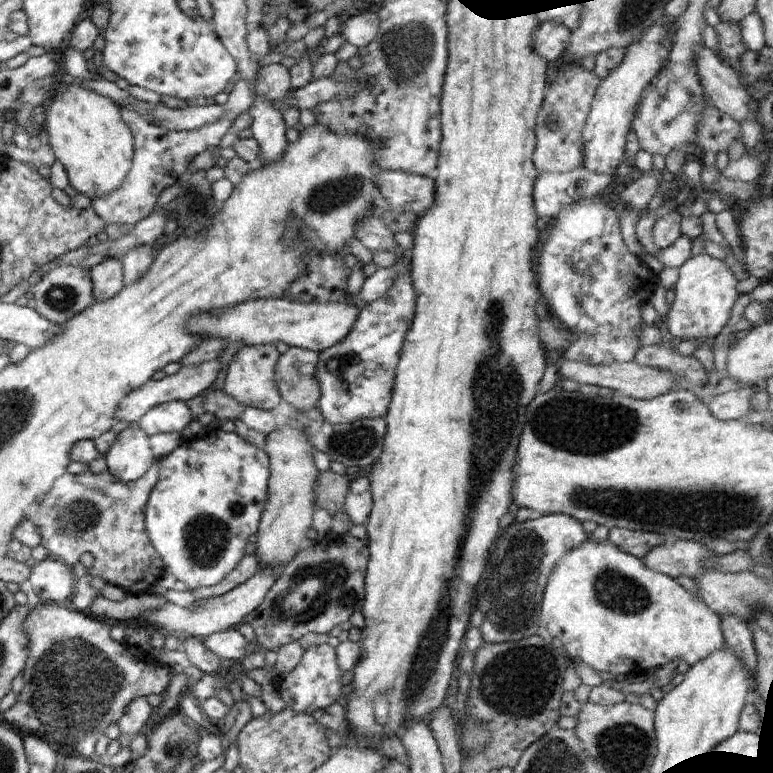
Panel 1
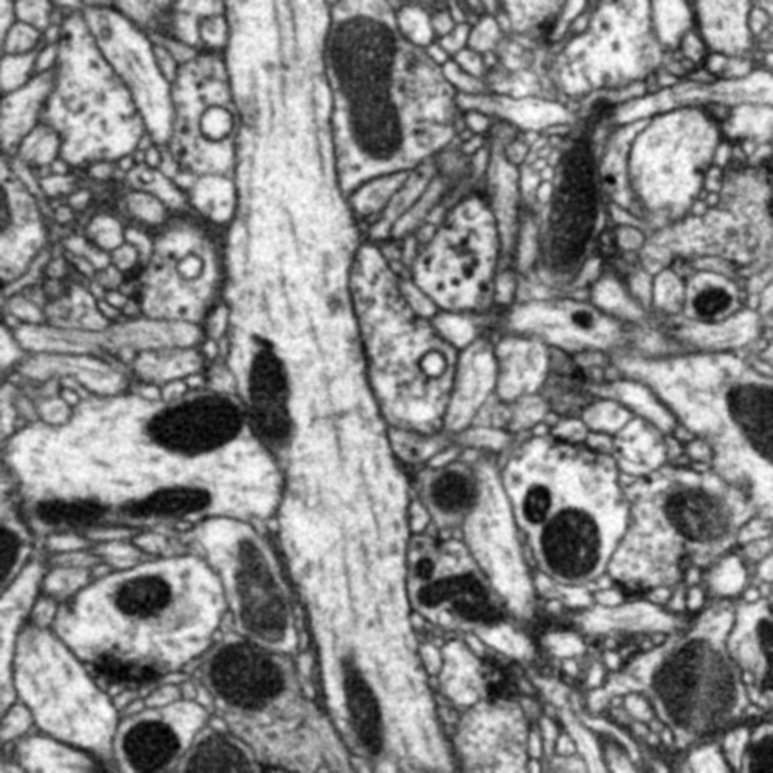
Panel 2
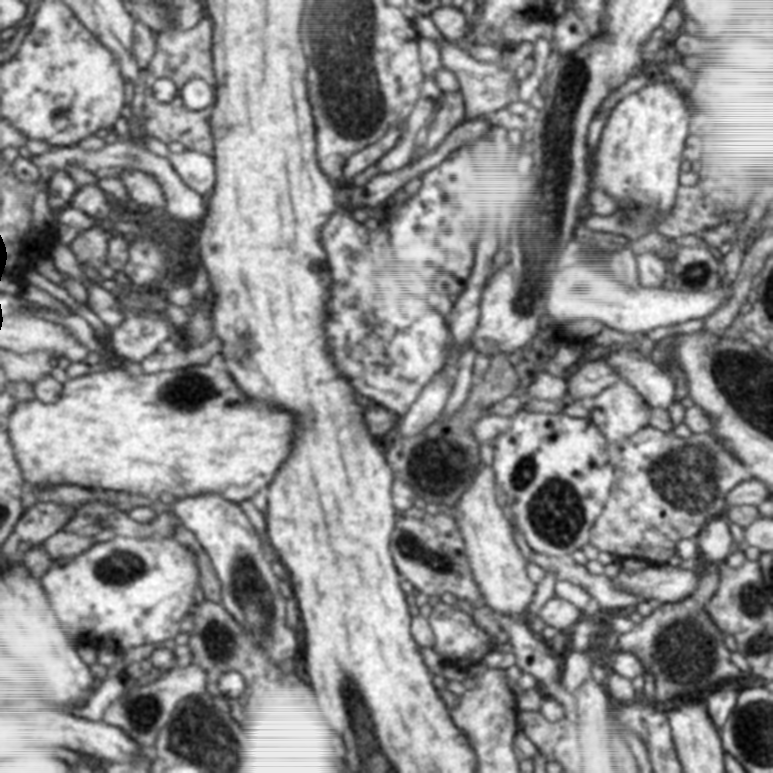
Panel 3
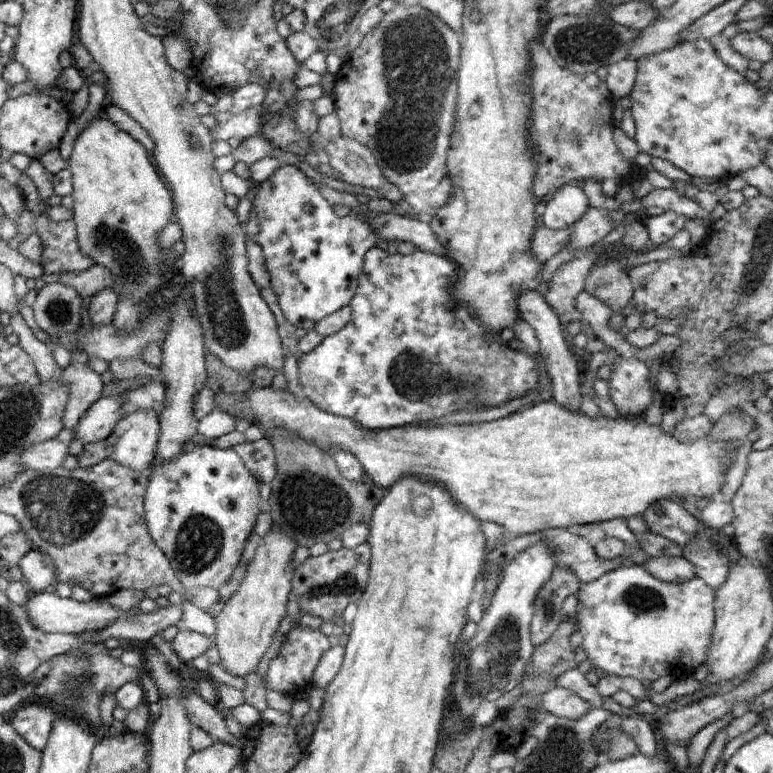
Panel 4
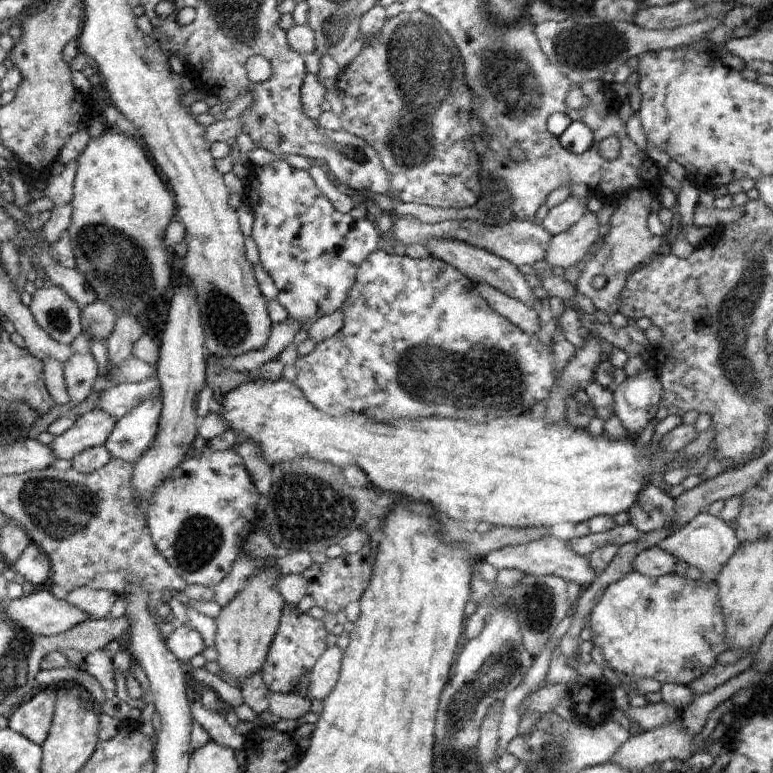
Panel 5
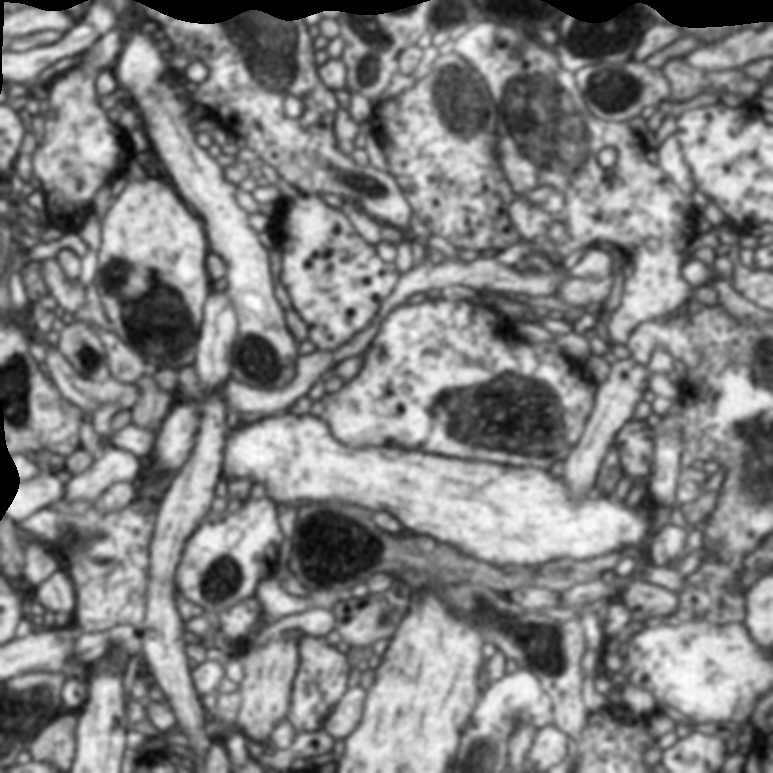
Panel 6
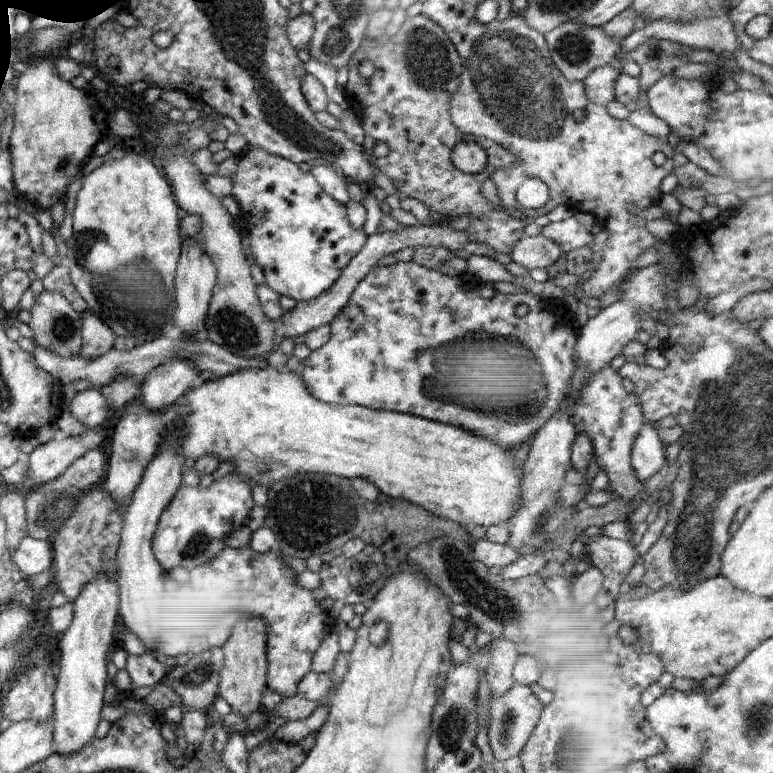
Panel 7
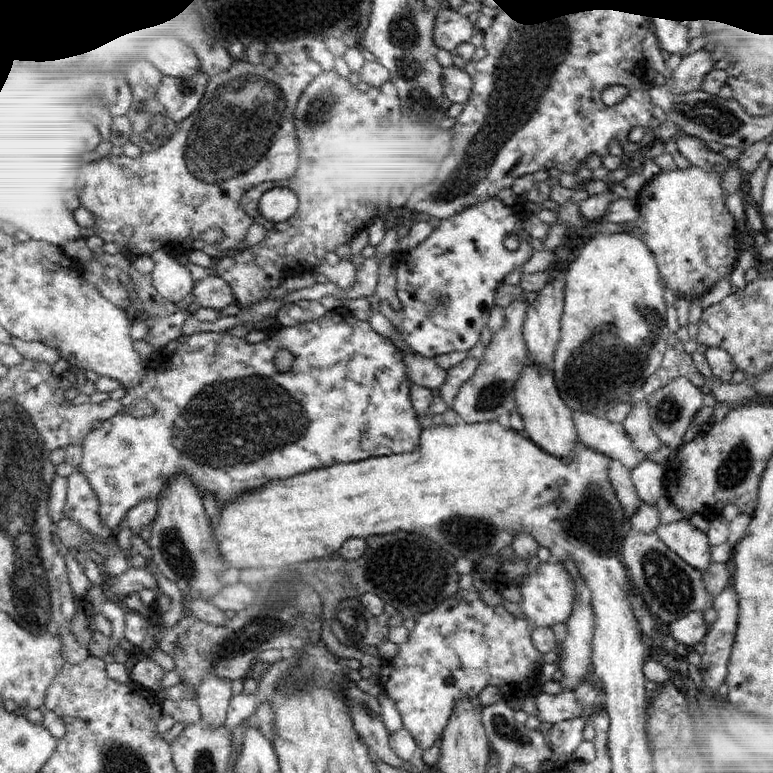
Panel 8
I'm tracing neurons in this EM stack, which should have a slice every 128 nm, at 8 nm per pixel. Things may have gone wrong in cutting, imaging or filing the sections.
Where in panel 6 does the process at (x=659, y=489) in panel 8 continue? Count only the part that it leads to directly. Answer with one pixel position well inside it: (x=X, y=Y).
(x=139, y=443)

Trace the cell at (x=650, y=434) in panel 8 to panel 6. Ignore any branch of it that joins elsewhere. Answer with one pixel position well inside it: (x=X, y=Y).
(x=126, y=365)

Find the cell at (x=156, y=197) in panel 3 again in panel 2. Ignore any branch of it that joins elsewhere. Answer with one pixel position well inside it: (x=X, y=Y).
(x=146, y=207)

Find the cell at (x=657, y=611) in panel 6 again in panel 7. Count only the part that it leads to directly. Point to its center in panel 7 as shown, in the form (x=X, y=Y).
(x=614, y=558)

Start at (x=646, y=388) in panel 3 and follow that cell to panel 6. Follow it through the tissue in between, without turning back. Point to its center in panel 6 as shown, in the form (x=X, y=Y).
(x=116, y=466)

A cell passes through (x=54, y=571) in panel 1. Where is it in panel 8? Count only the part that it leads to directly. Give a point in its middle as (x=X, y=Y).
(x=687, y=631)

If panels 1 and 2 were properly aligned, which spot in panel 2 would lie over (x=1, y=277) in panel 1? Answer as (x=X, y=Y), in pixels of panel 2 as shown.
(x=771, y=277)

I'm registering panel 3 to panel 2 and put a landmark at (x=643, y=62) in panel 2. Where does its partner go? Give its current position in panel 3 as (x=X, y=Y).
(x=624, y=29)

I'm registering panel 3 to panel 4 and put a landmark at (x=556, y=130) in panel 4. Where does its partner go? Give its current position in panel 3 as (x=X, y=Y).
(x=197, y=100)

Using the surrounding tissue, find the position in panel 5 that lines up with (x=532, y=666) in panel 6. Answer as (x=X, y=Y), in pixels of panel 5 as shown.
(x=508, y=626)

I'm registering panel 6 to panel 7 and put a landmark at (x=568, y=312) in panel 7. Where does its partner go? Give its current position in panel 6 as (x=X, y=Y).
(x=597, y=353)

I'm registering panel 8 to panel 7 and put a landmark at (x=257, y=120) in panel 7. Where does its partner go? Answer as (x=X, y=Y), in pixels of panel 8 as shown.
(x=492, y=181)

